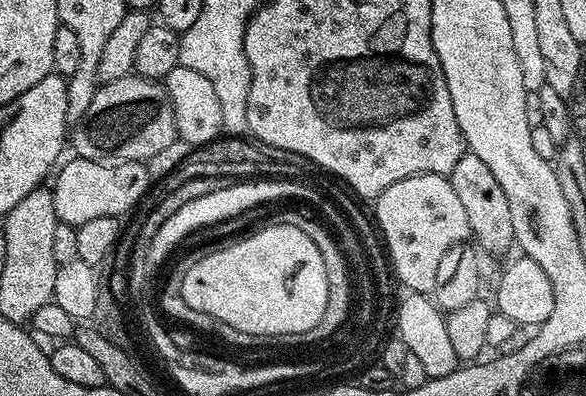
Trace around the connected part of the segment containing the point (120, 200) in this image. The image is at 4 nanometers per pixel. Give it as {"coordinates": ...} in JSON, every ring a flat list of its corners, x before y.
{"coordinates":[[71,158,71,161,65,164,58,169,59,177,57,172,54,177,55,184,53,183,56,218,61,224,78,226,90,222,92,218,126,217,126,212,130,208,134,209,147,194,149,179,147,180,148,165,146,163]]}

